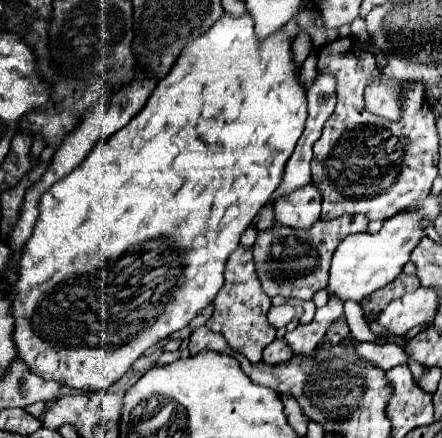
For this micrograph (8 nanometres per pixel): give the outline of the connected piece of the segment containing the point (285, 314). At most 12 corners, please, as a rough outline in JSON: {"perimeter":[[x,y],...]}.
{"perimeter":[[271,306],[267,320],[273,328],[285,328],[303,316],[301,306]]}

